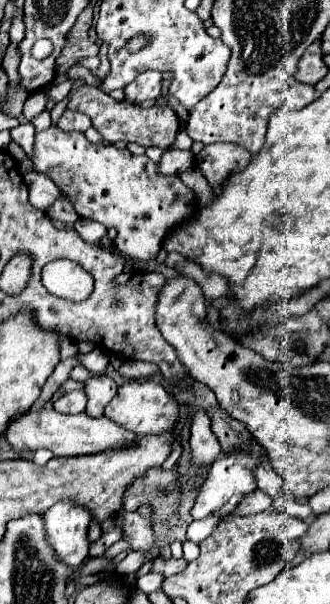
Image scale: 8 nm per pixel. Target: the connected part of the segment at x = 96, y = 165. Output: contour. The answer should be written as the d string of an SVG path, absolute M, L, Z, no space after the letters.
M58 127L36 133L34 165L70 195L80 217L116 227L116 249L136 261L156 259L166 235L190 219L196 209L192 189L178 175L162 177L156 173L156 163L146 155L132 155L116 145L94 145L84 133L66 133Z

